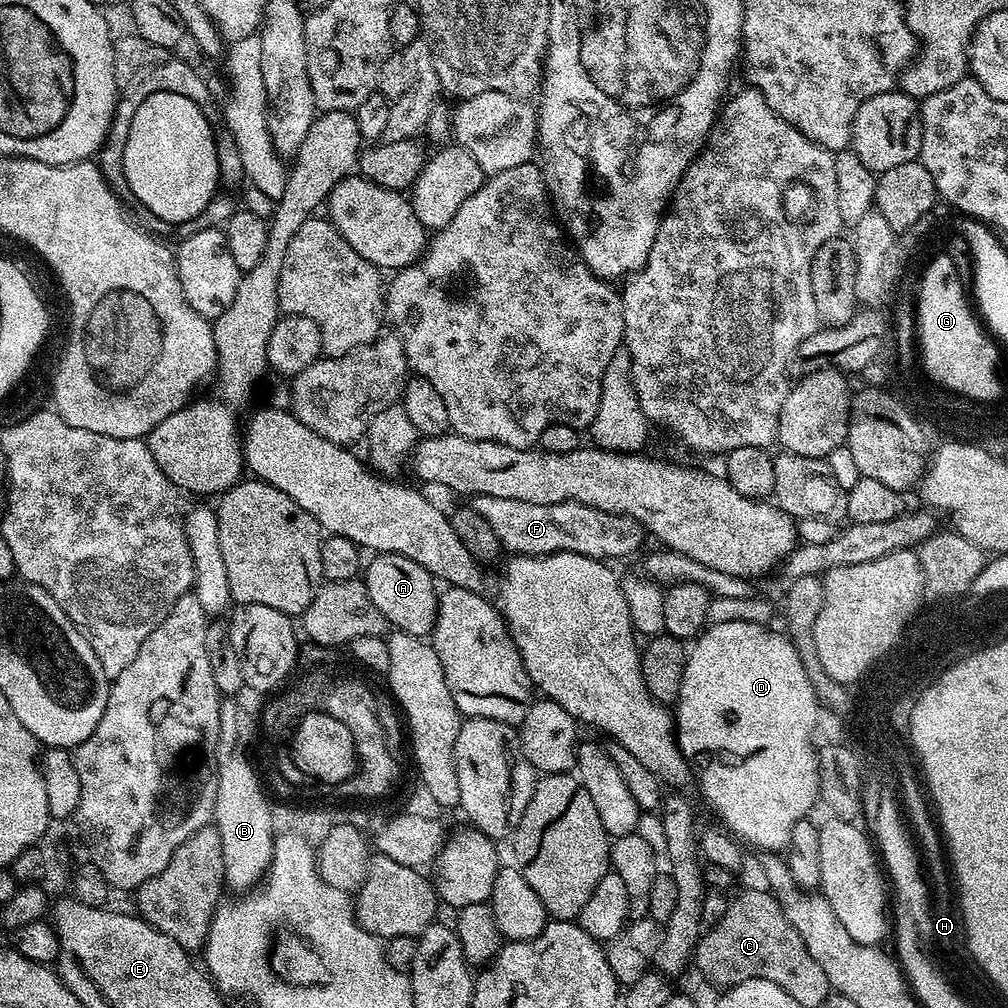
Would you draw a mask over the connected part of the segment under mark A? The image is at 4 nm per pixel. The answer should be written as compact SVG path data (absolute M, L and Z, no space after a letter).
M382 552L373 555L371 558L373 560L369 564L367 561L366 567L363 569L362 579L370 598L374 601L374 606L378 606L378 610L382 610L382 614L395 631L425 638L431 637L432 628L436 624L438 602L440 601L436 577L429 574L422 566L418 566L418 562L414 562L397 552Z

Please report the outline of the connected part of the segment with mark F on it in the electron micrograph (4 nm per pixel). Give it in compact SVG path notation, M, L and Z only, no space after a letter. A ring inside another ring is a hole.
M475 495L471 497L470 505L489 522L494 534L500 539L501 549L518 556L573 552L595 560L613 562L619 556L638 551L640 543L646 540L644 529L634 518L606 514L573 500L554 506L534 506L530 502L514 502L514 498Z

